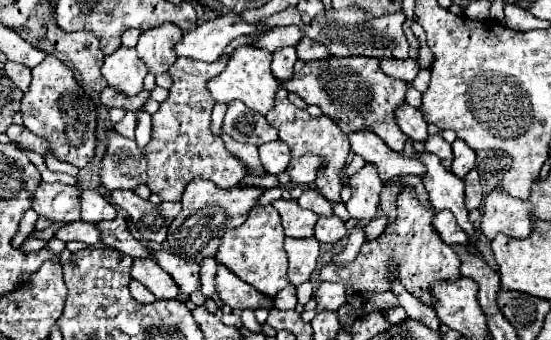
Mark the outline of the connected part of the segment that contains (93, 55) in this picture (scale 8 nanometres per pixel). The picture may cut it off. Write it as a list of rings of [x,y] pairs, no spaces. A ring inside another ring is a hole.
[[[50,21],[50,35],[46,35],[50,43],[54,45],[54,51],[60,59],[70,63],[86,89],[102,91],[108,83],[100,73],[100,67],[104,63],[104,55],[100,51],[98,39],[90,31],[76,31],[76,33],[64,33],[56,21]]]

